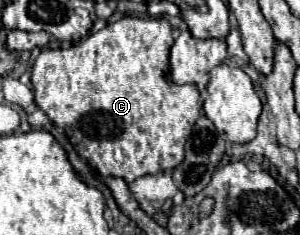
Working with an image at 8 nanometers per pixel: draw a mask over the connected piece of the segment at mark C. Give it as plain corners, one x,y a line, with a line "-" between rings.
125,16
103,30
83,38
81,42
59,48
41,50
31,68
31,86
35,104
65,130
69,142
91,168
103,178
115,176
133,182
145,174
173,170
183,162
183,148
199,118
199,90
195,86
175,86
169,80
169,50
173,46
171,26
167,20

